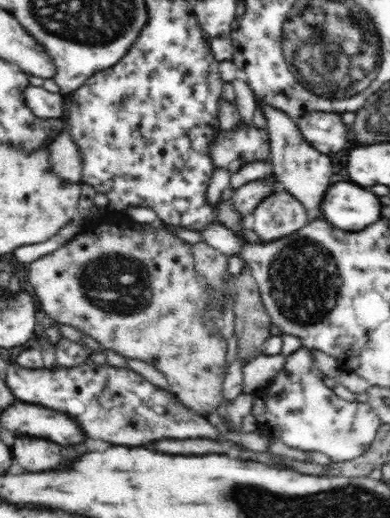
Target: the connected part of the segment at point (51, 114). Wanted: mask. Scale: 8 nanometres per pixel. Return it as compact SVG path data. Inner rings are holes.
M27 84L23 92L25 105L33 111L35 116L42 119L57 118L61 119L63 114L64 97L60 93L51 93L43 87Z

